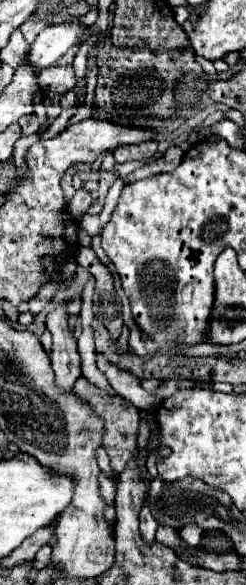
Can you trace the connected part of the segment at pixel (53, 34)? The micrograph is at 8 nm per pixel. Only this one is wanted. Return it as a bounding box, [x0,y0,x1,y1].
[27,21,85,69]

